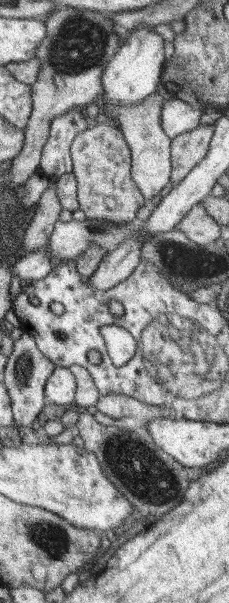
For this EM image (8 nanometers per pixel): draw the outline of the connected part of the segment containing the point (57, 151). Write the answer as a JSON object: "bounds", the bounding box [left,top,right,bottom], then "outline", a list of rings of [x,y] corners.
{"bounds":[38,108,89,181],"outline":[[[76,108],[55,117],[51,121],[51,133],[40,157],[38,173],[51,181],[55,181],[65,173],[71,173],[74,170],[72,143],[87,127],[89,127],[87,119]]]}

